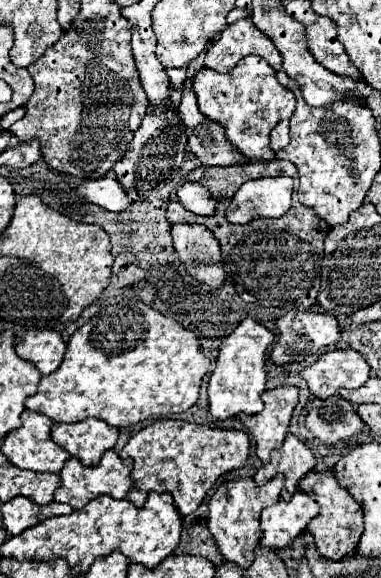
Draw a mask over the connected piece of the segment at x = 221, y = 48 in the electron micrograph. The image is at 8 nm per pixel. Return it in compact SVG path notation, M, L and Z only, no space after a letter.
M250 17L238 19L236 23L228 25L220 33L220 39L210 43L204 57L204 65L218 73L226 73L246 55L260 55L276 71L282 69L280 51L274 47L272 39L268 39L260 29L256 29Z

